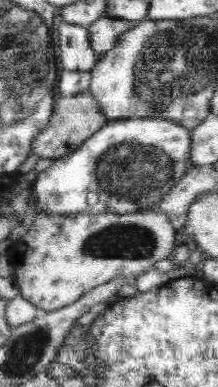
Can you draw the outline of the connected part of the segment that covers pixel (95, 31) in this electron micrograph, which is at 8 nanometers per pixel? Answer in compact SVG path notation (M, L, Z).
M101 16L87 27L90 33L90 46L97 54L111 50L119 43L120 37L137 24L137 21Z

